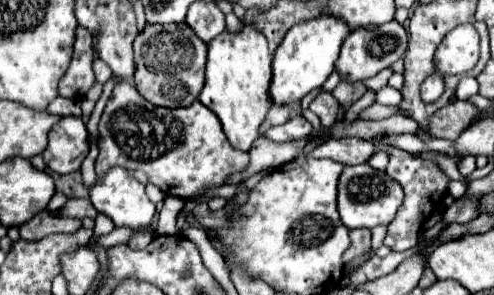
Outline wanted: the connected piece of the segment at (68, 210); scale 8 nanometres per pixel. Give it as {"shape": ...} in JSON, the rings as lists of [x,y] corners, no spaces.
{"shape":[[[68,199],[64,207],[60,207],[58,211],[50,211],[50,215],[60,215],[60,217],[76,217],[76,219],[84,219],[84,217],[96,217],[98,211],[90,205],[88,199]]]}

